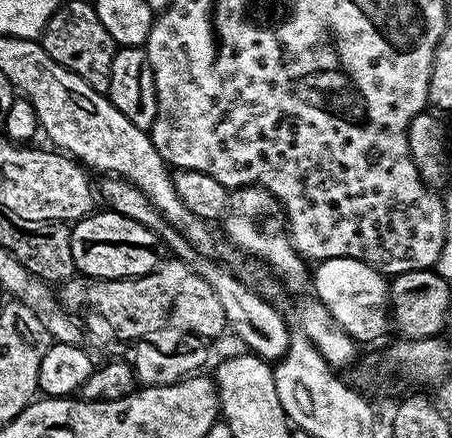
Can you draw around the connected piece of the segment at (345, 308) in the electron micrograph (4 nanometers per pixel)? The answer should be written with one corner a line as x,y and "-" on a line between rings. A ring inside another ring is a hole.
323,258
311,270
311,286
316,301
322,302
331,312
333,321
350,334
354,342
364,344
381,338
391,330
391,311
389,309
390,279
380,270
363,260
350,258

